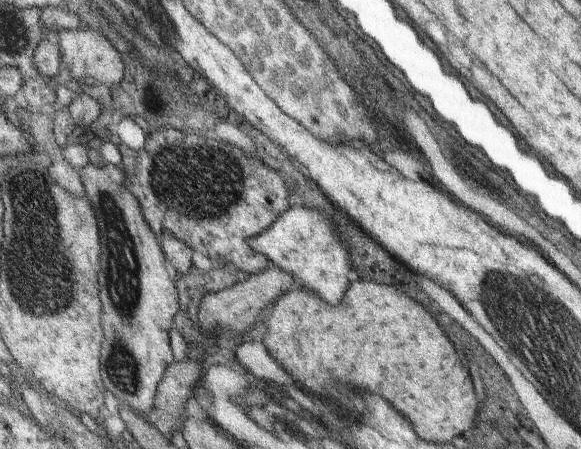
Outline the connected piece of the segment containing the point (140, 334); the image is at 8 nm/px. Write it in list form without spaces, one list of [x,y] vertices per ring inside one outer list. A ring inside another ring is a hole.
[[[88,164],[79,169],[82,182],[86,186],[86,198],[94,205],[99,227],[103,235],[103,325],[105,343],[102,353],[104,382],[120,402],[137,413],[146,416],[157,405],[157,394],[166,378],[166,372],[176,356],[170,344],[170,330],[175,328],[174,316],[180,312],[181,296],[175,271],[166,256],[162,242],[156,236],[151,224],[144,216],[138,197],[127,187],[127,174],[121,165],[110,164],[98,167]]]

